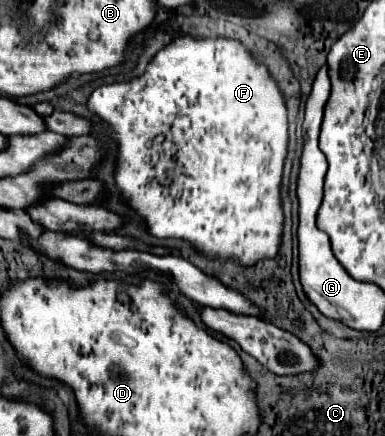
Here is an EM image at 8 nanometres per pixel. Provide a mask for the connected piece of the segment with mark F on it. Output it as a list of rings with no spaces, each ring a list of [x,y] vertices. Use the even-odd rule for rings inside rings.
[[[188,34],[176,36],[166,48],[162,48],[152,62],[146,66],[146,72],[140,78],[132,78],[128,82],[114,82],[98,86],[88,98],[88,108],[105,120],[108,124],[108,138],[118,145],[118,163],[114,178],[118,189],[129,205],[144,220],[148,234],[154,238],[186,238],[192,248],[208,258],[208,260],[224,260],[238,262],[240,266],[252,266],[260,260],[274,258],[282,246],[282,230],[284,230],[284,210],[282,210],[282,172],[288,154],[288,108],[286,96],[270,76],[270,70],[264,62],[258,62],[254,52],[250,52],[240,40],[230,38],[192,38]],[[170,176],[174,176],[174,184],[170,184]]]

